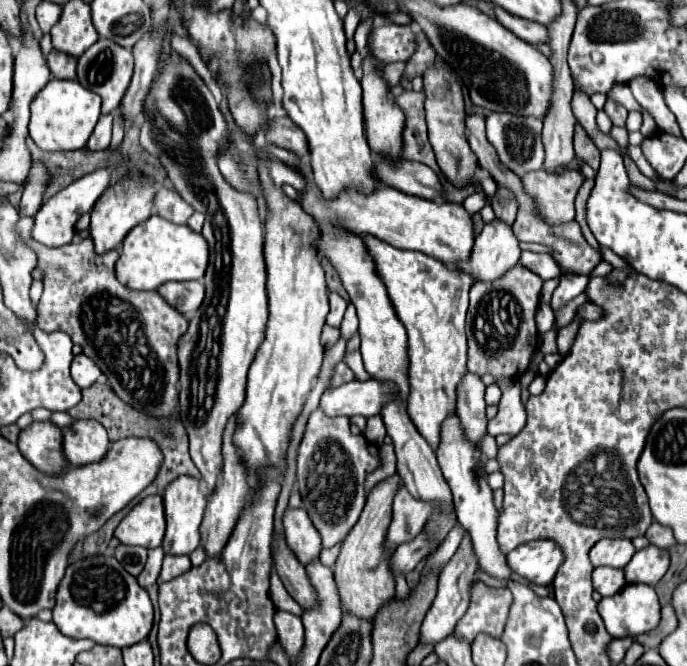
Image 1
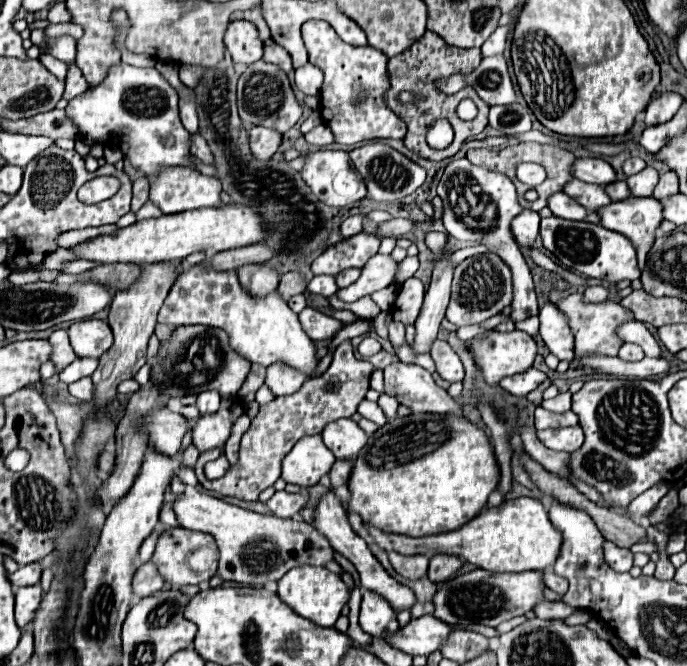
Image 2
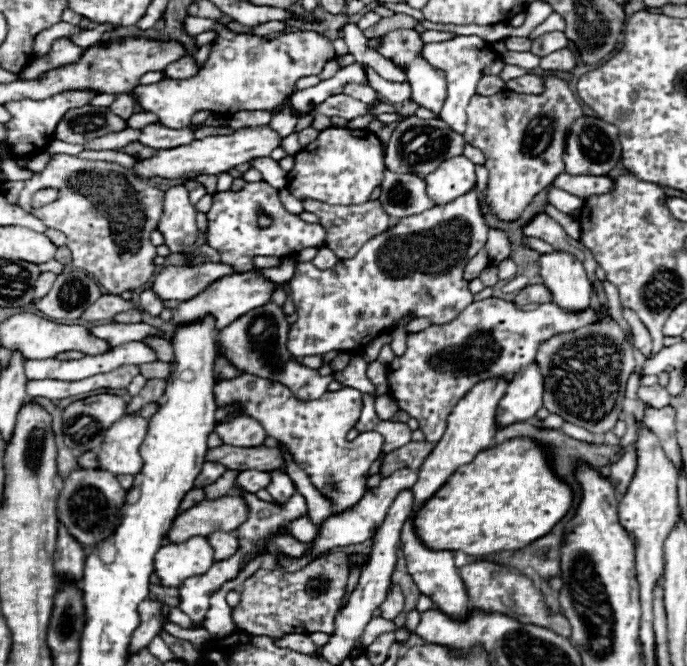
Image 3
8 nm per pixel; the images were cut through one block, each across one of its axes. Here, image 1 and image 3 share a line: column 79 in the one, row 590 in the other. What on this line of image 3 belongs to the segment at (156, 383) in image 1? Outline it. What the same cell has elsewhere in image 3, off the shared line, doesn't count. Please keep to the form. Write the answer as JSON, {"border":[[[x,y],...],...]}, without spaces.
{"border":[[[344,552],[322,556],[296,572],[284,572],[282,568],[258,568],[250,578],[244,580],[240,590],[240,604],[232,608],[232,616],[238,628],[250,634],[266,634],[270,638],[312,632],[332,634],[346,582],[348,556]]]}

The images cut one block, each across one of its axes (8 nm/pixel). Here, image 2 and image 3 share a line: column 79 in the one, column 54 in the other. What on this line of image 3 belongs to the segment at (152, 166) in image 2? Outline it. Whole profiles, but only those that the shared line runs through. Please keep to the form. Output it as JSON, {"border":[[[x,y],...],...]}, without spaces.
{"border":[[[62,92],[62,94],[56,94],[46,100],[18,100],[18,102],[6,104],[6,110],[12,114],[12,120],[6,124],[6,128],[8,128],[6,142],[8,142],[10,154],[18,156],[18,142],[32,146],[36,152],[44,150],[52,142],[56,124],[58,124],[58,120],[62,120],[64,112],[68,112],[70,108],[78,108],[78,106],[88,104],[94,96],[98,96],[98,94],[96,92]]]}

